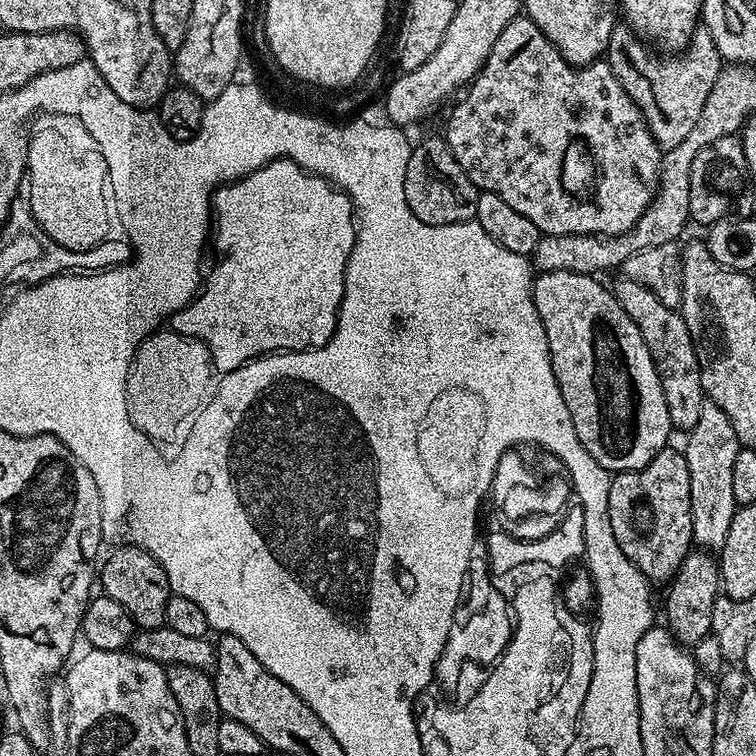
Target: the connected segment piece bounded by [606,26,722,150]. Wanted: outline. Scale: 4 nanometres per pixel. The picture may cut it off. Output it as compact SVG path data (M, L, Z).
M617 26L610 34L606 59L618 82L622 82L622 90L640 107L650 134L664 150L678 146L694 130L694 122L698 122L722 67L718 46L714 46L714 38L703 26L697 27L683 52L669 56L657 54L631 28Z

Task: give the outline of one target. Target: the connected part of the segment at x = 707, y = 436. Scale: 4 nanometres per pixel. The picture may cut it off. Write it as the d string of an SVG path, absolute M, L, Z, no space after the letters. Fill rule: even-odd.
M705 402L698 426L687 433L682 451L686 466L690 466L690 514L692 515L692 539L701 549L719 550L730 534L730 522L738 507L734 498L734 458L741 450L740 439L730 426L730 418L714 403Z

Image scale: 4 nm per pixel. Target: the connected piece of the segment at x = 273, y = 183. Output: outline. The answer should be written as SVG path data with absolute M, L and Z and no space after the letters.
M285 158L271 160L266 166L246 174L240 180L233 180L231 184L221 184L212 194L211 215L214 217L214 240L216 236L216 252L220 255L220 261L213 266L209 276L207 273L202 287L192 297L188 307L183 308L182 314L176 318L176 328L200 337L208 349L213 369L220 374L233 372L241 365L247 364L250 360L259 359L263 355L278 351L304 351L307 348L320 348L328 343L336 329L337 315L340 313L346 262L356 245L358 221L354 215L352 199L329 180L323 180L320 176L315 176L313 172L307 172L302 166Z

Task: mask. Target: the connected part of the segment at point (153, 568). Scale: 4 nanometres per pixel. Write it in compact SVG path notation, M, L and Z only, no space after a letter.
M116 546L108 557L103 557L98 568L98 584L103 595L114 598L130 614L132 621L141 629L159 628L164 624L166 602L170 595L168 579L162 566L146 550L135 546Z

